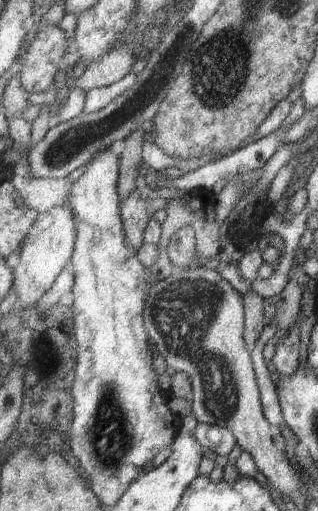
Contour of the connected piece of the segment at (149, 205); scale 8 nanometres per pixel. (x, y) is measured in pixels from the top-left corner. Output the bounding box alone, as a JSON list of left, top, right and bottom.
[121,191,167,250]

